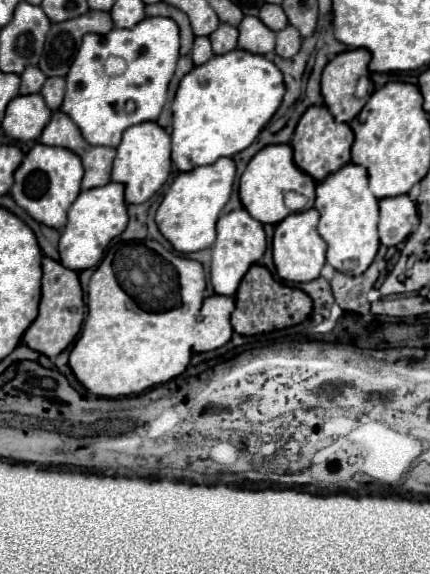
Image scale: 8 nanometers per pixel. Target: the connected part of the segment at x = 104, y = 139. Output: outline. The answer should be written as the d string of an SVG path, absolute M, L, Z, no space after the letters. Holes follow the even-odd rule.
M147 17L133 29L113 29L107 35L91 33L83 37L83 45L67 73L67 93L61 111L67 113L71 121L75 121L75 125L79 127L89 145L117 147L121 141L121 133L127 127L143 121L157 121L167 99L167 87L175 73L177 59L179 59L179 27L175 25L175 21L167 17ZM127 101L135 101L133 113L125 111Z

